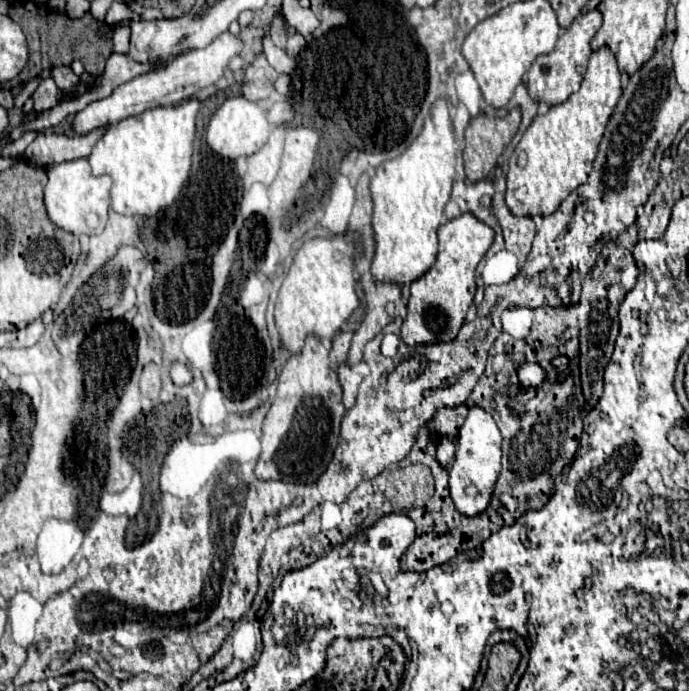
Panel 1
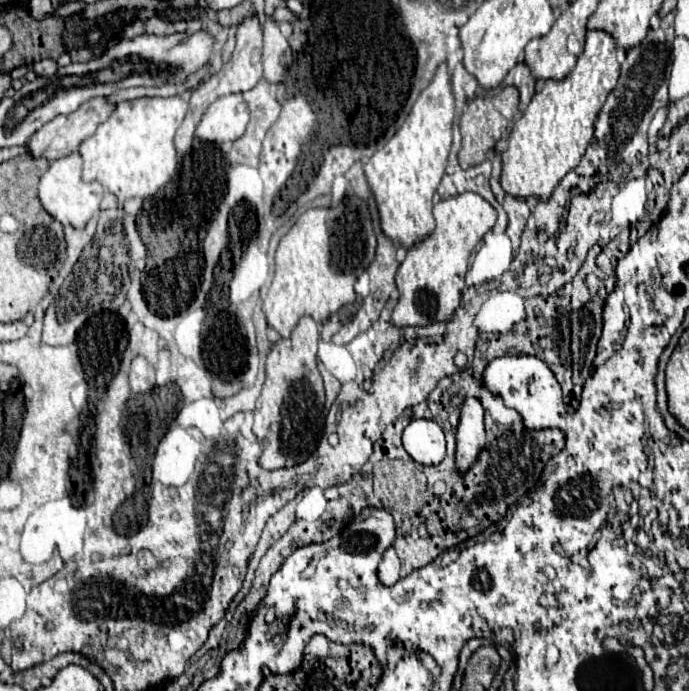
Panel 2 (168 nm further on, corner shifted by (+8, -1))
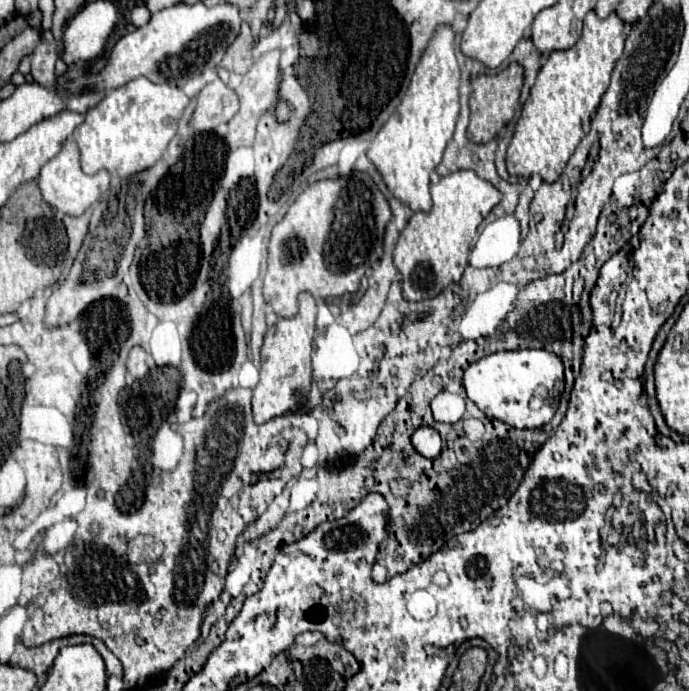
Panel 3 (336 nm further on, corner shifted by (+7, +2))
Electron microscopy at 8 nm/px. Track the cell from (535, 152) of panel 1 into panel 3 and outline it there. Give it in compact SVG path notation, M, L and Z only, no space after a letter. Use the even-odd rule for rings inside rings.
M589 11L579 41L565 51L549 55L547 63L539 69L507 149L507 169L511 175L531 177L537 173L547 183L559 179L579 141L589 133L591 115L609 87L609 77L623 53L623 45L625 35L619 15L613 13L607 19L599 19L595 11Z

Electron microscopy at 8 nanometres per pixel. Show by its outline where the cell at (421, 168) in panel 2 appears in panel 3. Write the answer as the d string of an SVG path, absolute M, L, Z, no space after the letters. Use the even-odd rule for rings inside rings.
M451 25L437 27L421 61L415 67L411 85L401 105L381 127L367 151L389 191L413 211L431 211L429 177L439 165L459 117L459 65L455 59L453 39L455 33Z

